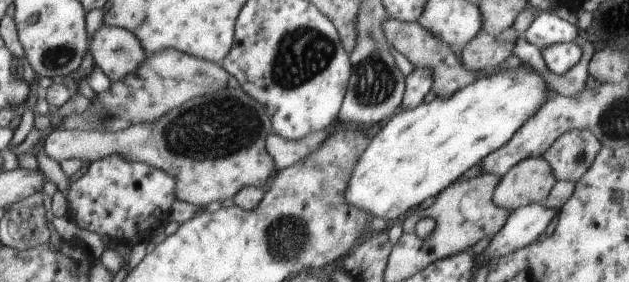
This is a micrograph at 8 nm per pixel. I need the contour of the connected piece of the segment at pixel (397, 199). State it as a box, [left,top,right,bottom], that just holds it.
[345,56,548,221]

